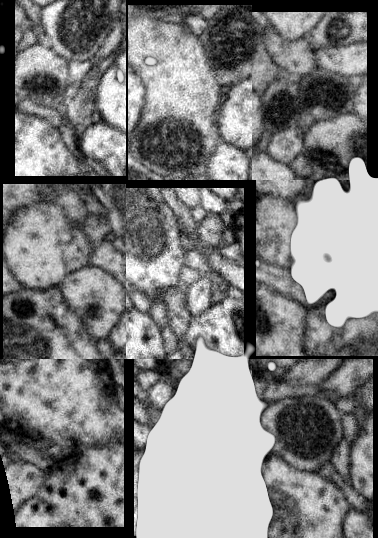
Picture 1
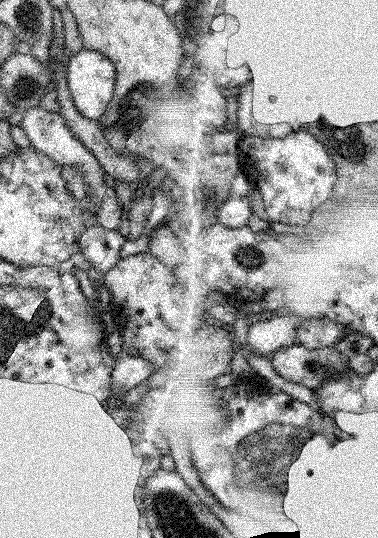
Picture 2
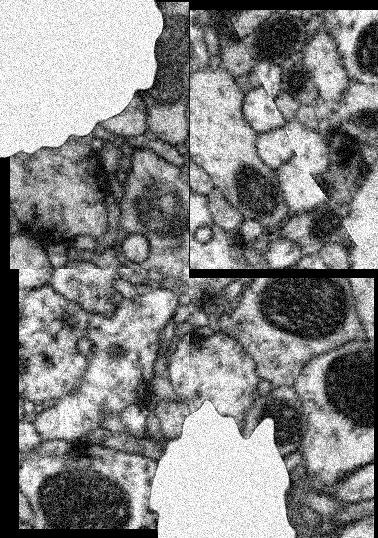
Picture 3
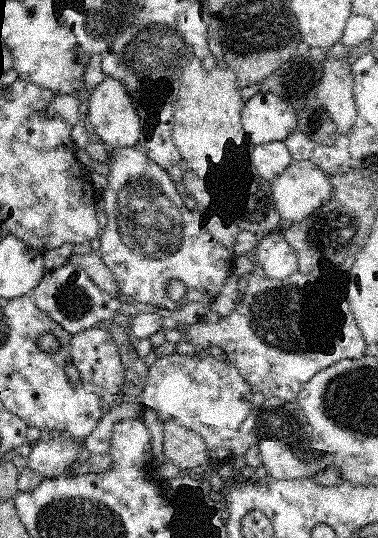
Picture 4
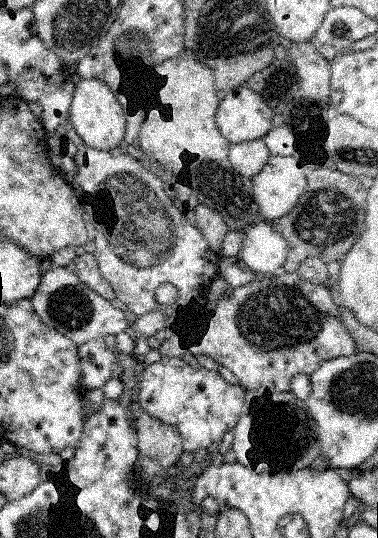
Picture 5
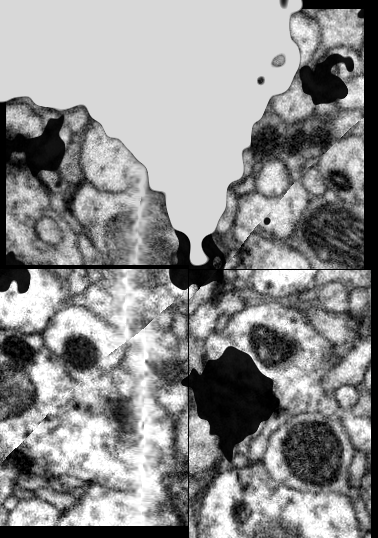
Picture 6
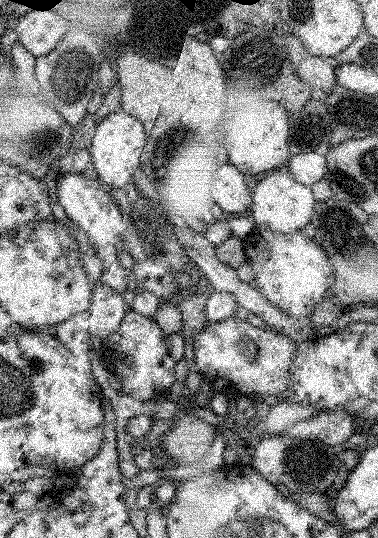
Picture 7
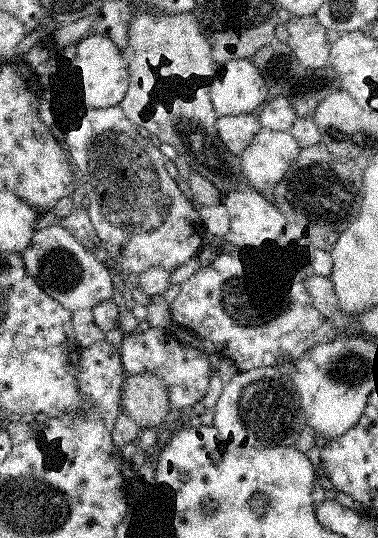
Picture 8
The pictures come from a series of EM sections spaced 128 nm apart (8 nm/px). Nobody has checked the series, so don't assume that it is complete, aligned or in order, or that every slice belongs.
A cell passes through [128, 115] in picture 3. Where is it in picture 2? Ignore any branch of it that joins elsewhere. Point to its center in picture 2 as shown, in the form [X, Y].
[93, 79]

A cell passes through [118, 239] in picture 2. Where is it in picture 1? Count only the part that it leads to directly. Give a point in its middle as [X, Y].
[94, 294]

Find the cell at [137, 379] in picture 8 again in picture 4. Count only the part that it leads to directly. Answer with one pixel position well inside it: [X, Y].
[185, 449]

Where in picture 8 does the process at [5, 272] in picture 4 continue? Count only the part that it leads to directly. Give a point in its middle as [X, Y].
[6, 223]

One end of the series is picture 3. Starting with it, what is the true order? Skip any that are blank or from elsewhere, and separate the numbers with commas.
3, 4, 5, 8, 6, 1, 7, 2

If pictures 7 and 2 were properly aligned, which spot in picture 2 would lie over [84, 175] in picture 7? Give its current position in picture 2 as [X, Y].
[54, 117]

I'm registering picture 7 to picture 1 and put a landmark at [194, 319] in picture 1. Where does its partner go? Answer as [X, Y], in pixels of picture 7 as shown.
[198, 338]

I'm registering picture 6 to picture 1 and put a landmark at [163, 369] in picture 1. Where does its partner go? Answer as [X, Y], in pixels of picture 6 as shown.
[172, 381]

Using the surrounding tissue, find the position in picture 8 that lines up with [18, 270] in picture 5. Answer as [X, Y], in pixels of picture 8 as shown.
[4, 229]

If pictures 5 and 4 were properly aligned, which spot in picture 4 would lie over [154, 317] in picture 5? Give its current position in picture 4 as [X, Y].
[165, 312]

